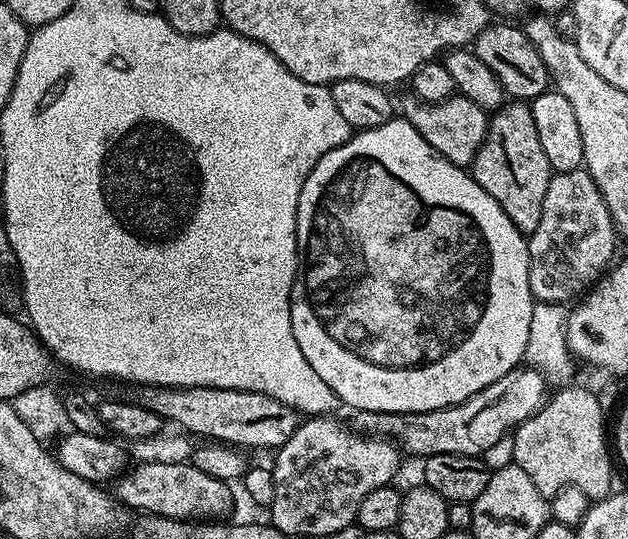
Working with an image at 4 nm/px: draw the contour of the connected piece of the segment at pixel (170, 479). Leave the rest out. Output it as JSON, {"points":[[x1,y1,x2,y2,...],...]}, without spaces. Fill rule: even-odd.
{"points":[[190,461,177,464,136,462,113,483,115,498,132,512,180,521,215,521,230,516,227,514,231,511,231,490,232,484,201,473]]}

